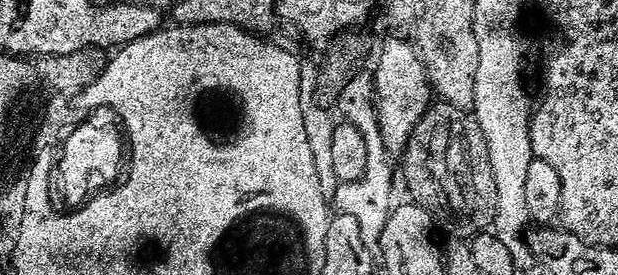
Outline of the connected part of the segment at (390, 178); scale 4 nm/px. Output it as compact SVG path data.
M360 72L348 80L344 92L340 92L338 97L337 113L342 113L341 117L345 121L355 125L360 130L360 135L364 138L365 151L367 153L367 167L364 168L362 178L356 182L340 182L342 190L334 189L333 205L337 213L353 216L356 225L360 227L360 236L364 240L364 248L371 252L377 251L380 232L383 231L386 223L386 215L392 209L390 193L394 190L394 178L396 182L396 170L390 167L392 156L386 150L384 140L380 136L378 127L378 113L374 107L374 75L370 72Z

